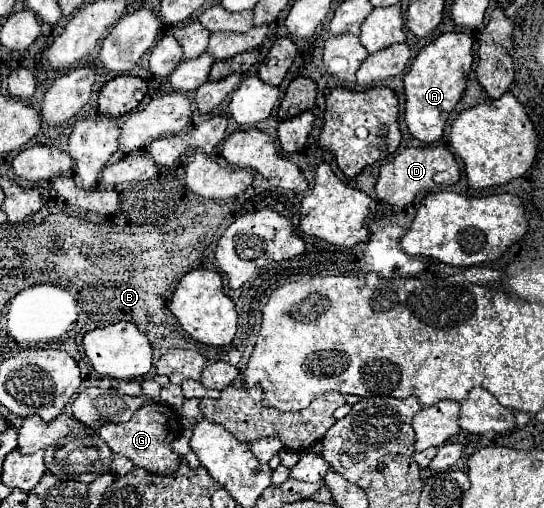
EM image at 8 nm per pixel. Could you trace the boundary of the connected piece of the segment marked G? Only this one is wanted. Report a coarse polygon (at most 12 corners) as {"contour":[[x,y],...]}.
{"contour":[[147,404],[129,422],[101,426],[115,454],[173,476],[183,458],[175,410]]}

